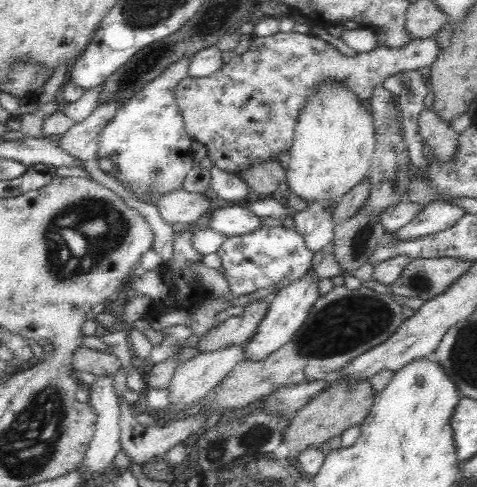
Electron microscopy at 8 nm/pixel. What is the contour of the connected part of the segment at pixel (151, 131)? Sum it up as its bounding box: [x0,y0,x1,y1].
[98,57,194,205]

